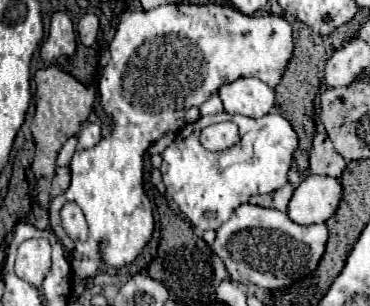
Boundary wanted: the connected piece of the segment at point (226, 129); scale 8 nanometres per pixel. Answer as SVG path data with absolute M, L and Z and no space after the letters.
M212 124L202 130L202 146L212 152L222 152L238 142L238 126L236 124Z

